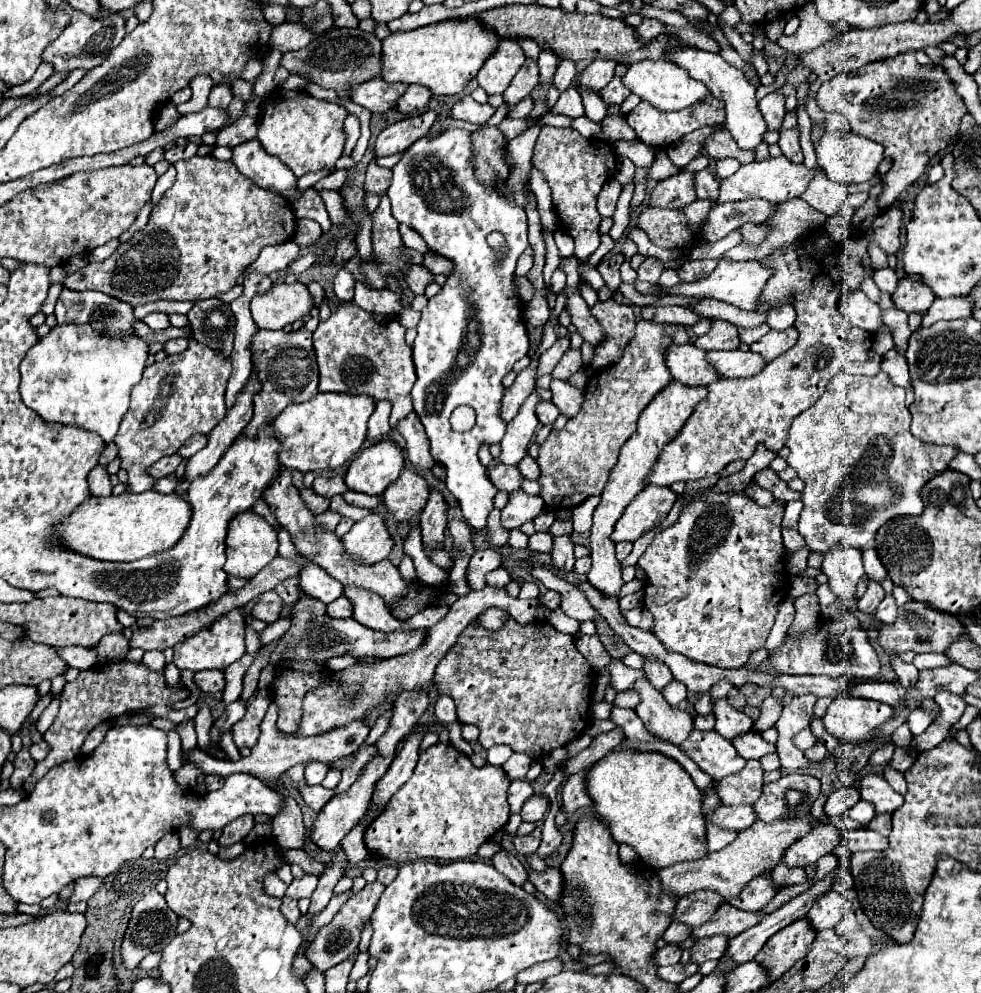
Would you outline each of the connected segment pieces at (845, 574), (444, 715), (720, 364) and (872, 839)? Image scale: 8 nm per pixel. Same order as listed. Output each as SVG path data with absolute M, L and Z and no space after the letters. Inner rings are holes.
M832 549L832 553L824 557L822 571L828 575L828 585L834 591L836 599L844 603L846 609L850 609L858 601L856 583L864 575L860 549ZM856 561L860 563L860 569L856 569Z
M438 695L436 707L434 707L434 715L438 717L440 723L454 723L456 721L456 707L454 707L452 697Z
M710 351L706 361L720 377L752 377L764 367L760 357L752 351Z
M866 827L848 831L844 837L846 837L848 849L852 853L856 853L856 851L884 851L888 847L886 837L882 837L880 833L876 833L872 829L866 829Z

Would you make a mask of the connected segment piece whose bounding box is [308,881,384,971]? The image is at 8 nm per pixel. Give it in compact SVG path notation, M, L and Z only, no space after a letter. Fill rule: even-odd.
M380 881L368 883L360 893L356 893L354 897L350 897L340 911L336 913L336 917L332 919L332 923L328 923L326 927L322 927L322 931L318 931L316 939L312 941L310 949L308 949L308 959L310 963L320 969L320 971L328 971L330 967L346 961L348 957L352 957L358 949L358 941L360 941L360 931L364 927L364 923L370 919L372 909L376 907L376 901L380 897L380 893L384 891L384 885Z

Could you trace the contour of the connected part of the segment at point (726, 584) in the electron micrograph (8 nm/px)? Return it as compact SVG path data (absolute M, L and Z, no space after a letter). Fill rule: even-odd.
M704 489L702 493L704 497L700 499L692 499L678 515L678 521L672 523L670 527L658 531L654 535L654 539L650 541L648 549L642 553L642 557L638 559L638 567L642 567L642 571L646 573L646 585L644 585L644 607L654 615L656 621L656 629L654 635L658 637L658 641L666 647L666 651L674 651L674 653L682 653L692 661L698 663L706 663L706 665L714 665L720 669L738 669L748 661L748 655L760 647L764 647L764 641L774 625L774 615L778 609L778 603L782 601L784 593L788 591L788 573L786 573L786 565L784 565L784 543L782 543L782 515L784 515L784 503L776 501L770 507L760 507L756 505L750 497L746 497L746 493L716 493L712 489Z

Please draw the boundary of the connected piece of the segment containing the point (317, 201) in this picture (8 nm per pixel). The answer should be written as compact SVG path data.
M308 189L304 191L304 195L294 203L292 201L292 211L296 217L308 217L308 219L314 219L320 223L320 227L328 233L328 229L332 227L330 223L330 217L326 213L326 207L324 207L324 201L320 197L318 191L314 189Z

